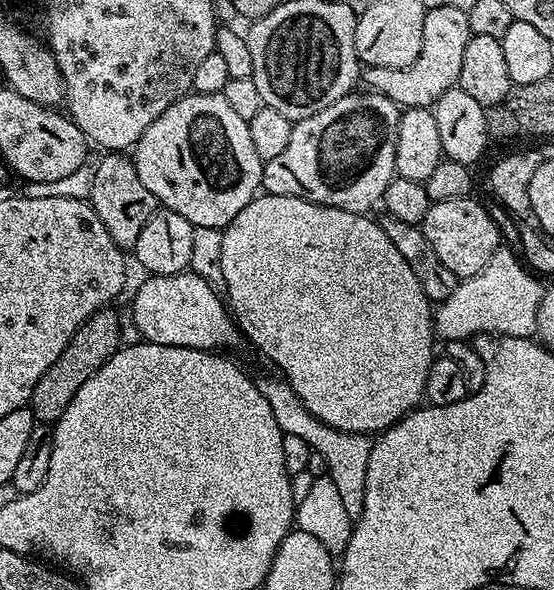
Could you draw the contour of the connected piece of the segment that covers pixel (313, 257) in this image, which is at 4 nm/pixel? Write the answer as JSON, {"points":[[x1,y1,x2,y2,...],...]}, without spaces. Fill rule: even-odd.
{"points":[[259,194,248,202,248,206,244,206,244,210,240,210,240,214,236,214,236,218,232,218,230,224,226,225,223,231,220,267,226,290,224,296,239,333,245,339,247,336,279,368,277,371,281,373,286,383,292,386,292,390,296,390,300,402,308,406,310,413,320,418,320,422,336,430,381,434,423,403,428,370,436,355,434,349,436,337,432,302,426,297,424,290,420,290,420,282,416,279,416,274,412,274,412,266,408,266,400,250,392,246,392,238,388,238,381,223,377,219,369,220,370,218,369,215,361,212,349,212,339,208,329,208,323,204,313,204,303,196]]}

